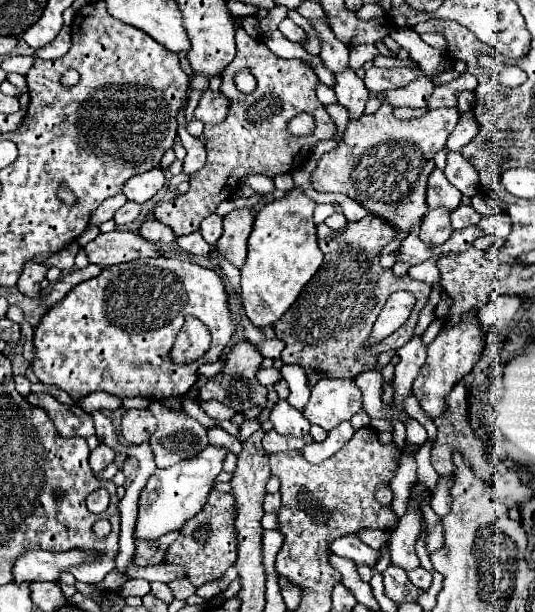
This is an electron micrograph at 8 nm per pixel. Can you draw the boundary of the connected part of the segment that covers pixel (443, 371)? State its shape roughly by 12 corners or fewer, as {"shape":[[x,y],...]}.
{"shape":[[476,314],[442,330],[414,380],[430,420],[482,358]]}

